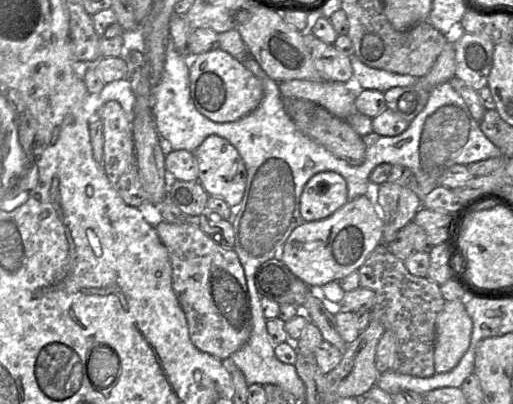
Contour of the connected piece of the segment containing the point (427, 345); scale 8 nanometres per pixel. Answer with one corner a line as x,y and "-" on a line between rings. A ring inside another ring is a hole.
380,243
358,269
359,286
375,293
371,319
379,319
385,330
396,334
396,351
392,369
420,378
433,376
436,320
445,304
440,285
427,277
412,275
404,261
396,258
388,246

